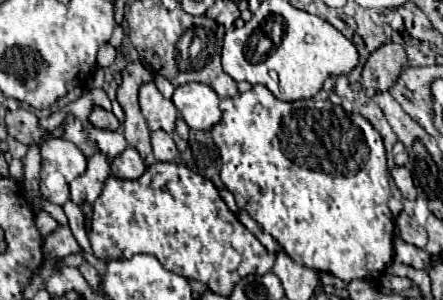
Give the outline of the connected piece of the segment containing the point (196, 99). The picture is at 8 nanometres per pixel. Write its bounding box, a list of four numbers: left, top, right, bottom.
[173,82,221,130]

